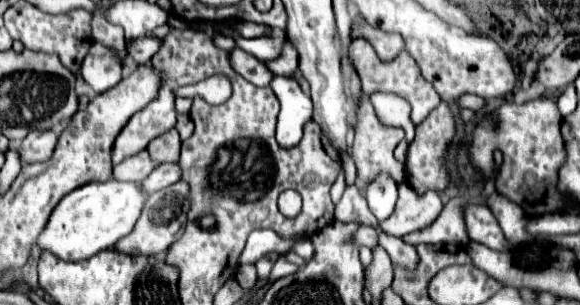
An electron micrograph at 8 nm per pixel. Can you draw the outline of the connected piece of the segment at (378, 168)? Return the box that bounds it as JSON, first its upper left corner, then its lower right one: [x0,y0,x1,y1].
[352,99,406,195]

